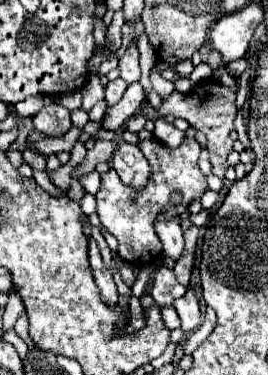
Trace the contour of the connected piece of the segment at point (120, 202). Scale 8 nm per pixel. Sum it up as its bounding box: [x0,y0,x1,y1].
[96,138,208,266]

